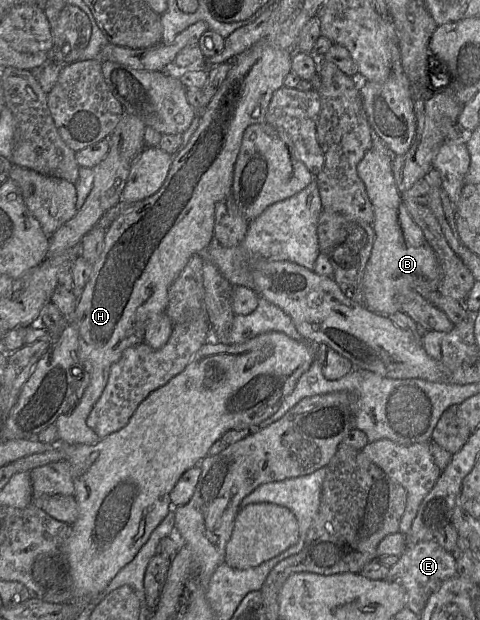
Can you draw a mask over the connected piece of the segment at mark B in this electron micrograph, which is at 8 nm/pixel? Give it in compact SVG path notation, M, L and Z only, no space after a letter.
M372 129L372 147L357 166L360 179L374 209L375 238L371 256L363 277L365 306L381 315L391 315L399 310L399 290L435 290L441 279L436 254L424 237L421 228L408 213L396 185L392 169L393 155L385 142Z

